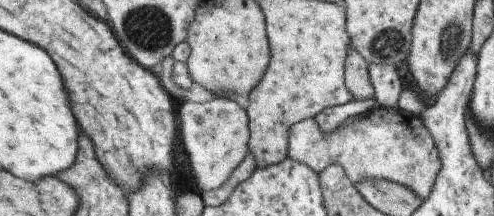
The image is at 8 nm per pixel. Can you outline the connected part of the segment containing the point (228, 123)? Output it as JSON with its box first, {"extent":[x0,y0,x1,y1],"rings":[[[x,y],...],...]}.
{"extent":[179,96,249,194],"rings":[[[217,96],[207,103],[185,101],[179,109],[181,141],[200,194],[218,190],[248,156],[249,113],[232,98]]]}

